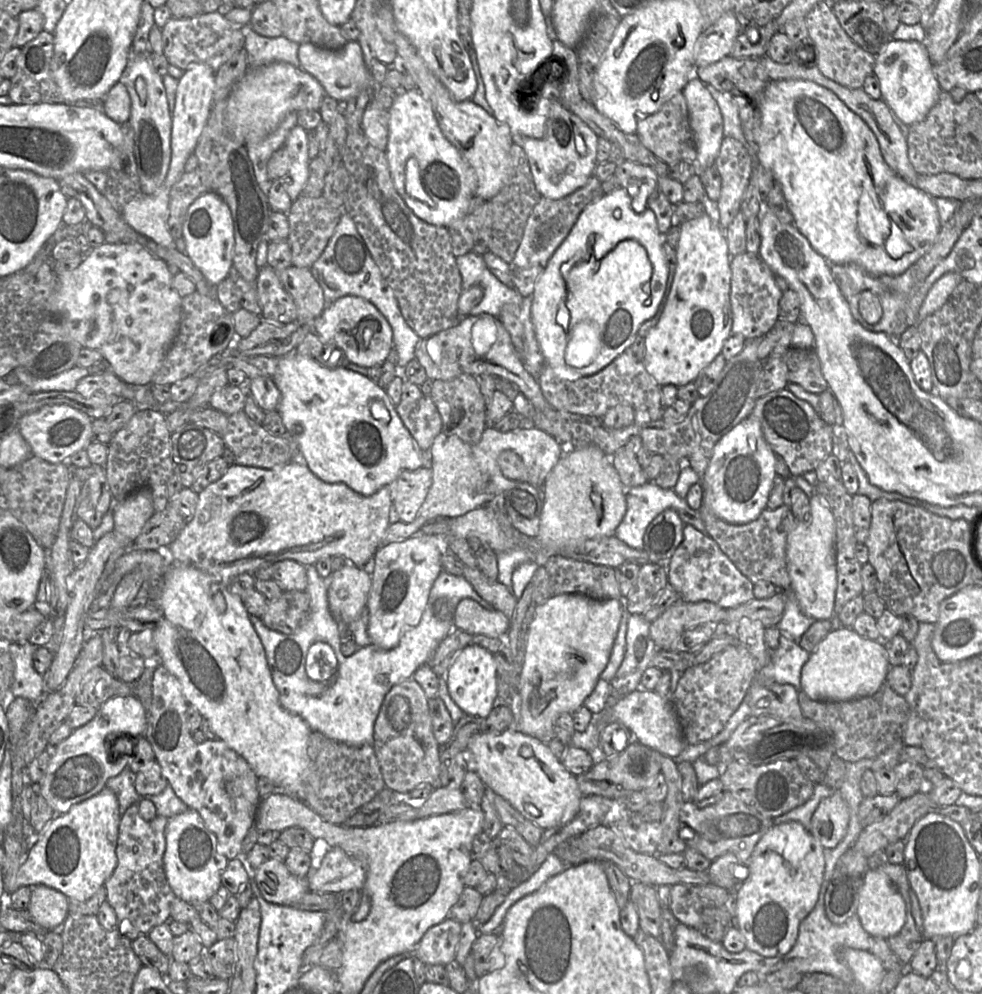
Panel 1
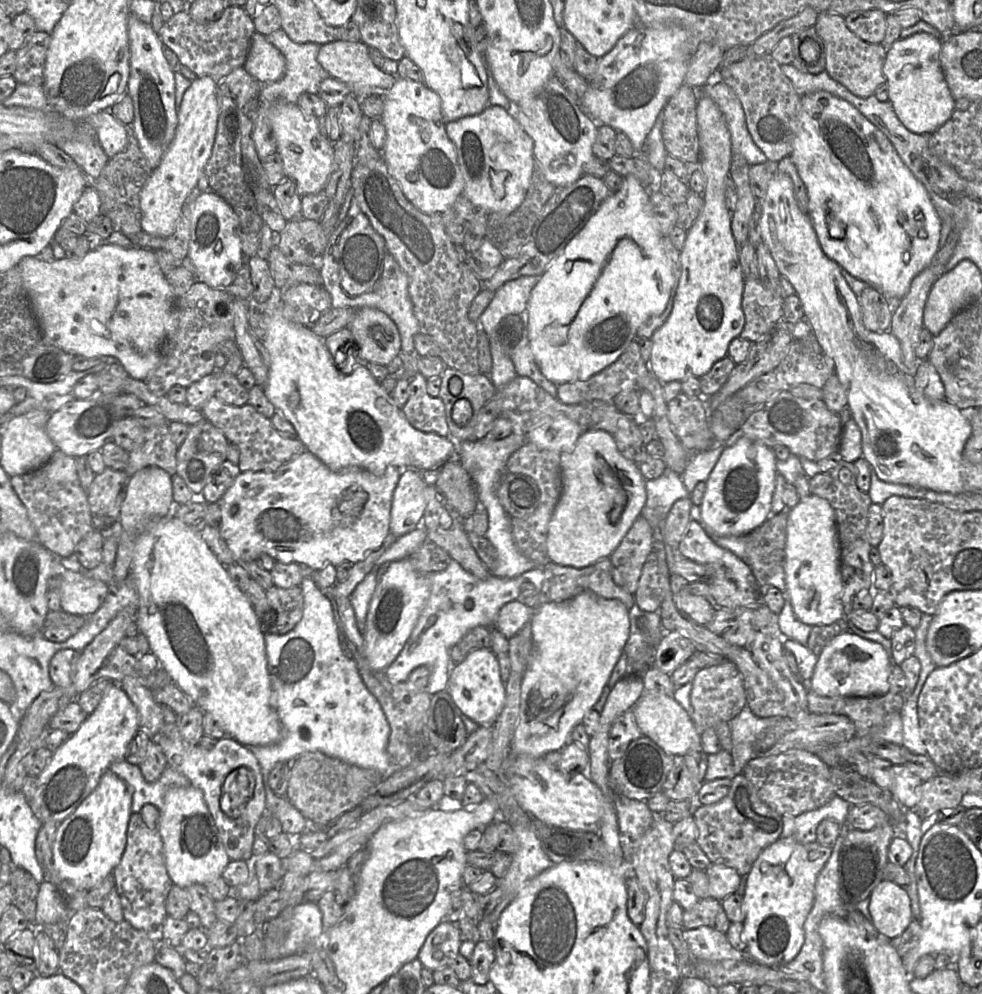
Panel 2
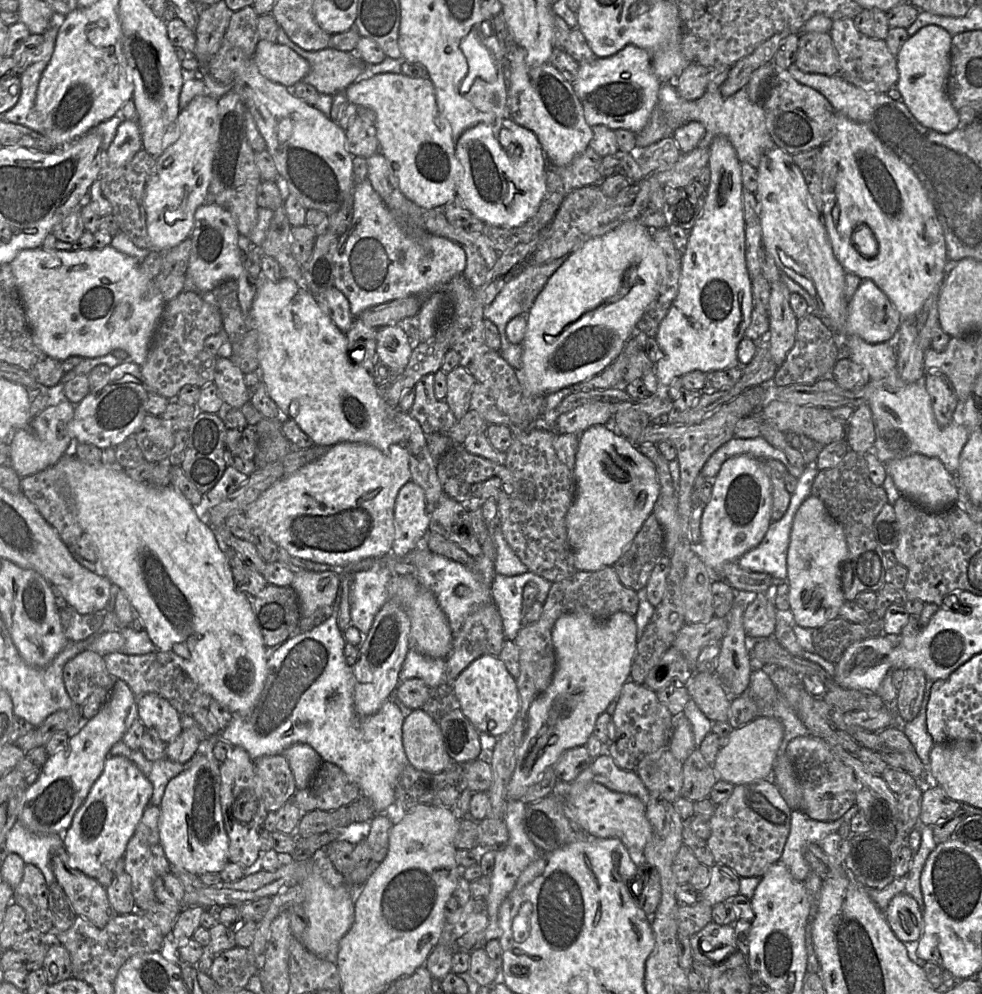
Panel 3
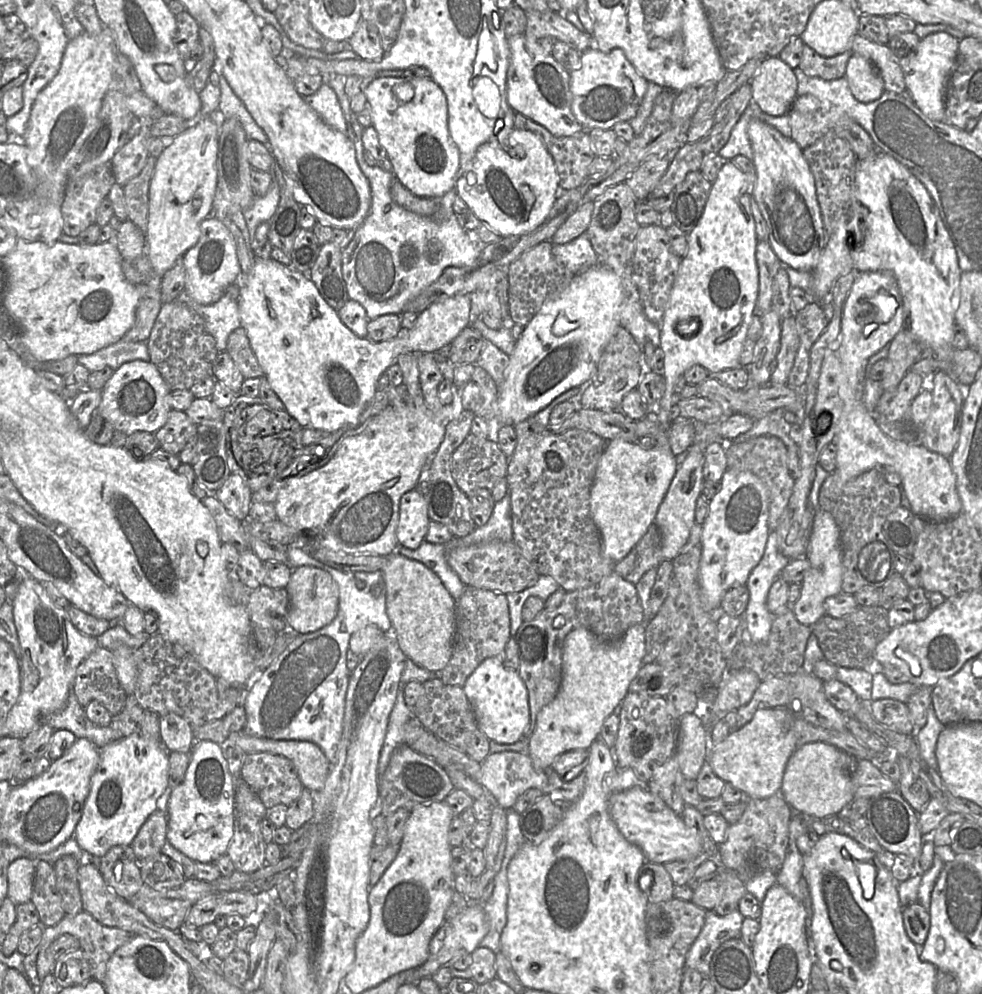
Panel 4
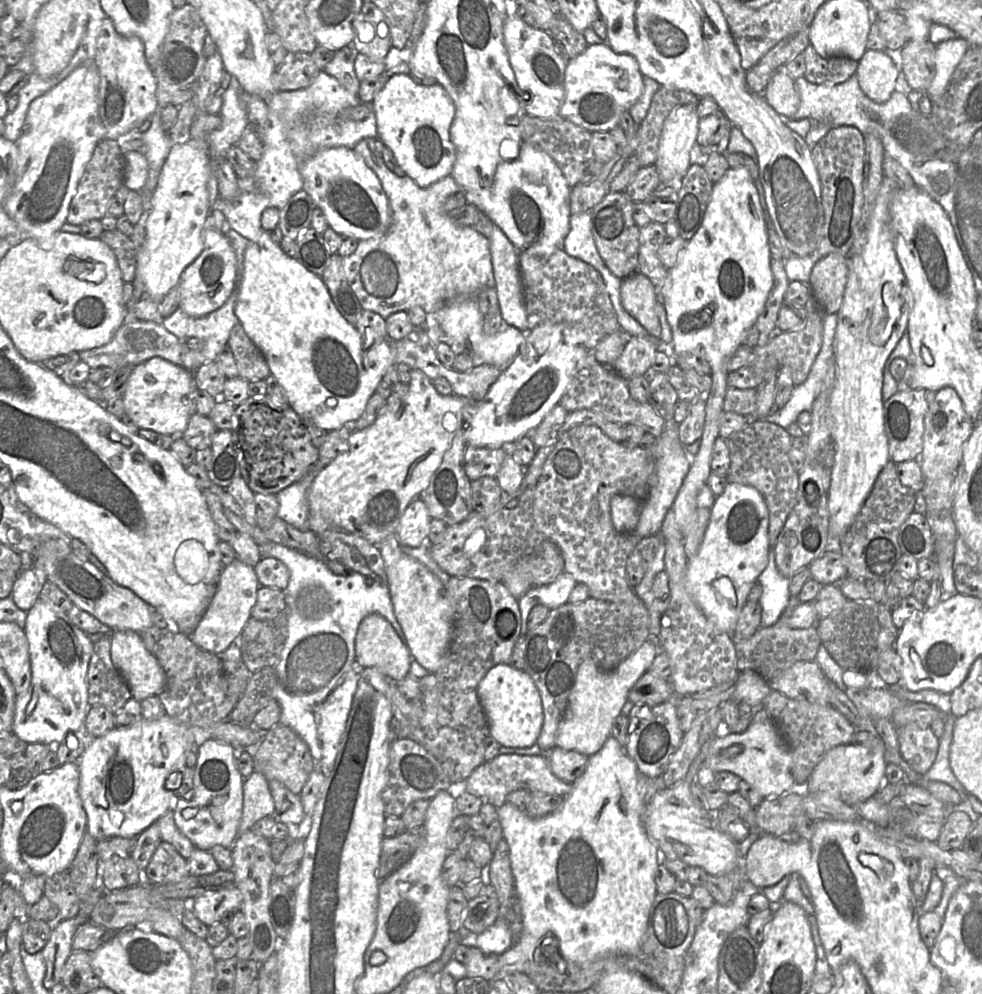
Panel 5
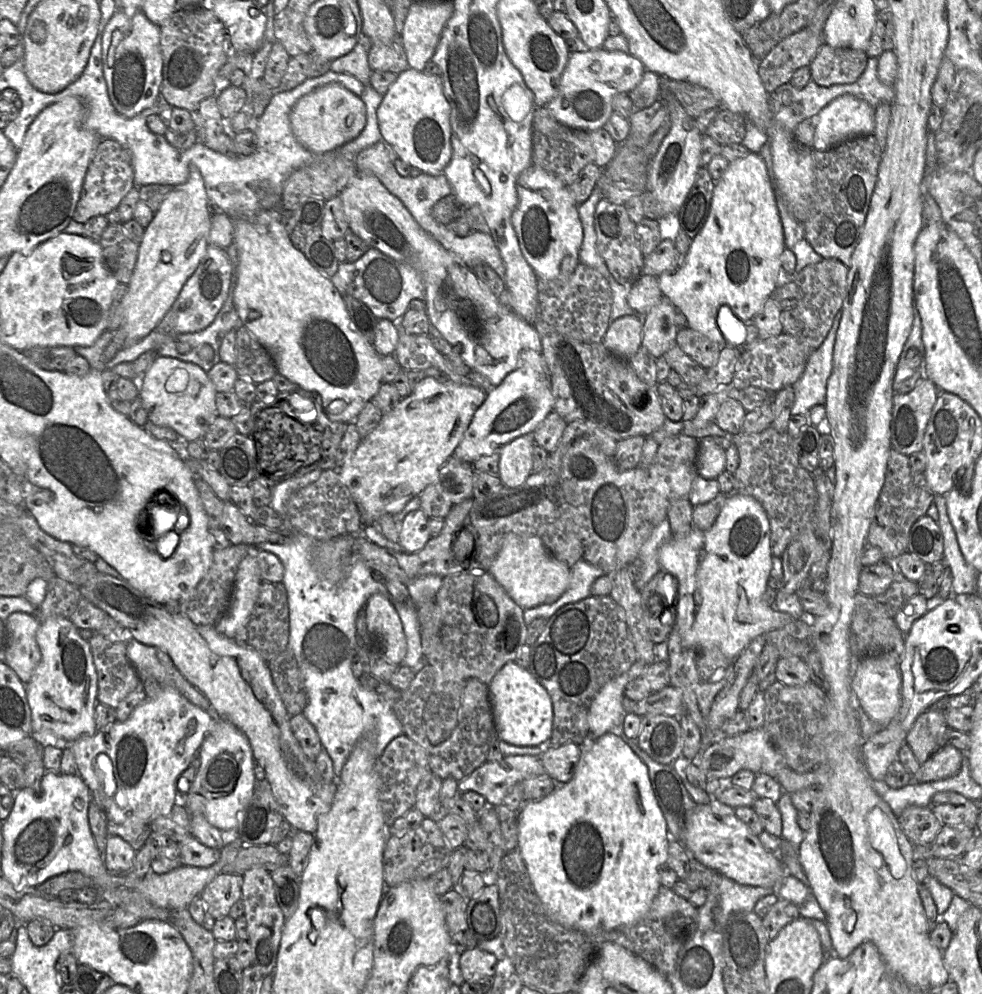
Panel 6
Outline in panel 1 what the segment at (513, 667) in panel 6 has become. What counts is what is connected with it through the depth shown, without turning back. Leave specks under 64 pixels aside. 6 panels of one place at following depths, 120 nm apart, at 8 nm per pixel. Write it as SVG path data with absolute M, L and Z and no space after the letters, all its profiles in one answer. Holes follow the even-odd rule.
M467 645L449 666L446 682L450 696L465 714L487 718L497 698L497 663L494 655L479 645Z

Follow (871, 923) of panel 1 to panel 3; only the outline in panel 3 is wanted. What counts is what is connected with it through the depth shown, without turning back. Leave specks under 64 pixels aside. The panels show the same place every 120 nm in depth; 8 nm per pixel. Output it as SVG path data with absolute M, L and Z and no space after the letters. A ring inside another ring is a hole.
M906 893L897 894L884 910L886 920L902 942L918 941L923 932L923 912L917 901Z

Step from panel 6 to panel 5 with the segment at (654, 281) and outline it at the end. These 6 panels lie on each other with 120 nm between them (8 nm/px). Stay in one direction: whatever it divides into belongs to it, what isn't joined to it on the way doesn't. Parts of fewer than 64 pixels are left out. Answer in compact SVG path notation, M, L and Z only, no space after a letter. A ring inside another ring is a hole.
M635 272L623 279L621 302L625 310L642 325L649 336L659 339L661 324L655 312L658 300L648 277Z

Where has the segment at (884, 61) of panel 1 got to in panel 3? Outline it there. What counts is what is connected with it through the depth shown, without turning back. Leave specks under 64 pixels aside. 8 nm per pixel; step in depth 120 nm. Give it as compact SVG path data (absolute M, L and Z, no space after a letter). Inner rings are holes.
M928 25L910 36L896 56L899 71L896 88L902 101L920 124L940 133L950 133L960 126L958 111L947 93L951 42L952 35L944 28Z

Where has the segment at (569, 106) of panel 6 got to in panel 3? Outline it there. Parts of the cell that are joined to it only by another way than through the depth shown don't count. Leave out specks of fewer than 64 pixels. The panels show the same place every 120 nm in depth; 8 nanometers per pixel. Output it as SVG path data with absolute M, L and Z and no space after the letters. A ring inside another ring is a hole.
M628 44L612 56L579 64L577 77L571 84L589 126L604 125L613 131L623 128L638 134L657 104L661 81L654 73L650 54Z

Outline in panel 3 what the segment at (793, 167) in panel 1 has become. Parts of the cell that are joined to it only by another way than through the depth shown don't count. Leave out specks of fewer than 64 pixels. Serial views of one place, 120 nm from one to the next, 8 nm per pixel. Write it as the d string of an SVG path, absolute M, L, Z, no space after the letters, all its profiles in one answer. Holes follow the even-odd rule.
M837 114L837 132L825 144L821 146L822 159L824 161L823 172L823 210L822 219L827 231L828 239L833 251L834 256L843 266L846 272L850 272L861 278L872 280L890 299L892 304L898 310L903 319L914 319L920 312L923 305L929 296L933 293L935 288L941 284L946 277L945 266L947 264L947 248L943 229L936 215L936 210L932 205L928 194L923 187L920 180L916 177L911 168L903 162L899 157L890 152L879 138L866 126L850 120L842 114ZM860 225L867 225L873 232L878 250L875 256L865 257L856 248L852 240L853 231Z

